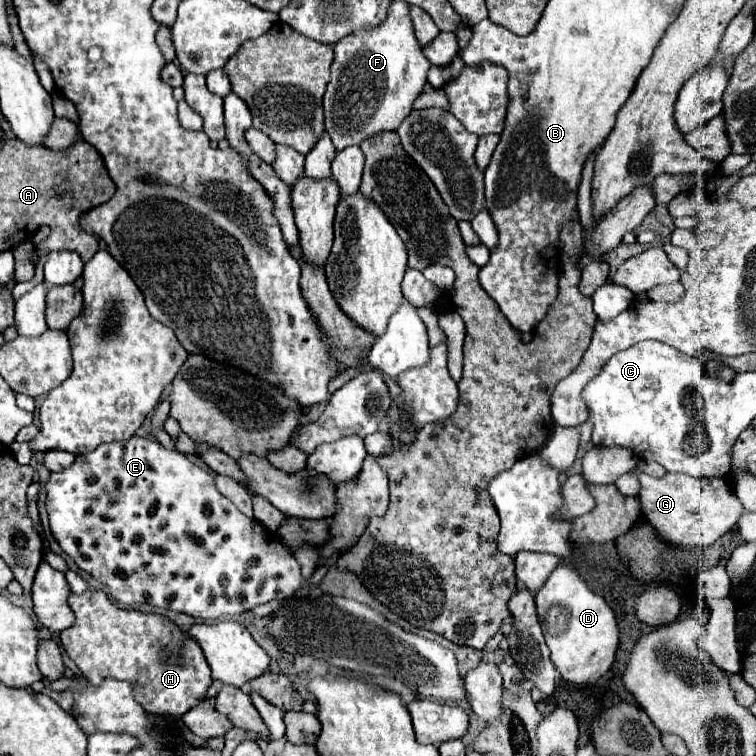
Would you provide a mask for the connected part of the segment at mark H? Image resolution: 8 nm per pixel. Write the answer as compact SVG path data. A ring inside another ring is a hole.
M89 589L83 595L69 595L67 603L75 613L75 623L59 635L61 645L67 651L67 655L75 661L75 665L81 669L83 677L89 683L101 685L101 681L105 681L105 677L129 681L129 683L137 685L137 689L133 691L133 697L147 709L147 713L153 713L153 715L181 717L189 709L193 709L201 701L205 701L207 689L213 683L211 669L209 669L197 641L193 641L175 623L171 623L169 619L159 617L159 615L145 615L135 609L131 609L131 611L121 609L115 603L111 603L103 591L93 591L93 589Z

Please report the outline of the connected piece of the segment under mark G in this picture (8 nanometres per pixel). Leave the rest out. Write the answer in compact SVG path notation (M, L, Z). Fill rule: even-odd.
M643 471L637 473L641 481L643 517L659 531L659 535L683 547L707 547L729 533L741 515L741 501L723 479L695 479L681 473L667 473L655 479Z

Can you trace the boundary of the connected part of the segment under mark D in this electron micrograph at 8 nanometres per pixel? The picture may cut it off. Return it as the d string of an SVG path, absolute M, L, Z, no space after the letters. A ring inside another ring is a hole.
M559 565L543 589L535 595L539 621L547 647L551 649L551 661L569 683L591 683L603 677L615 661L619 647L619 629L613 609L603 597L595 595L581 579L573 565Z

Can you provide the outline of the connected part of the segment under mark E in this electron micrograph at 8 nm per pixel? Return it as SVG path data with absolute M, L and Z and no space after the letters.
M131 437L129 441L121 443L105 443L99 445L95 451L77 455L73 465L69 469L51 473L49 481L45 483L47 491L47 513L49 513L49 523L51 523L51 533L61 545L61 549L75 561L79 569L101 581L103 585L109 587L111 595L121 603L121 605L153 605L153 607L163 607L163 609L173 609L177 613L187 613L191 617L199 619L219 619L225 615L239 615L243 611L249 611L261 603L269 603L273 599L283 599L291 597L297 589L301 589L307 579L301 577L299 563L295 561L293 553L277 539L275 533L269 533L259 521L245 517L227 497L223 497L213 481L213 475L203 471L199 465L191 463L183 453L175 449L165 449L161 443L147 439L147 437Z

